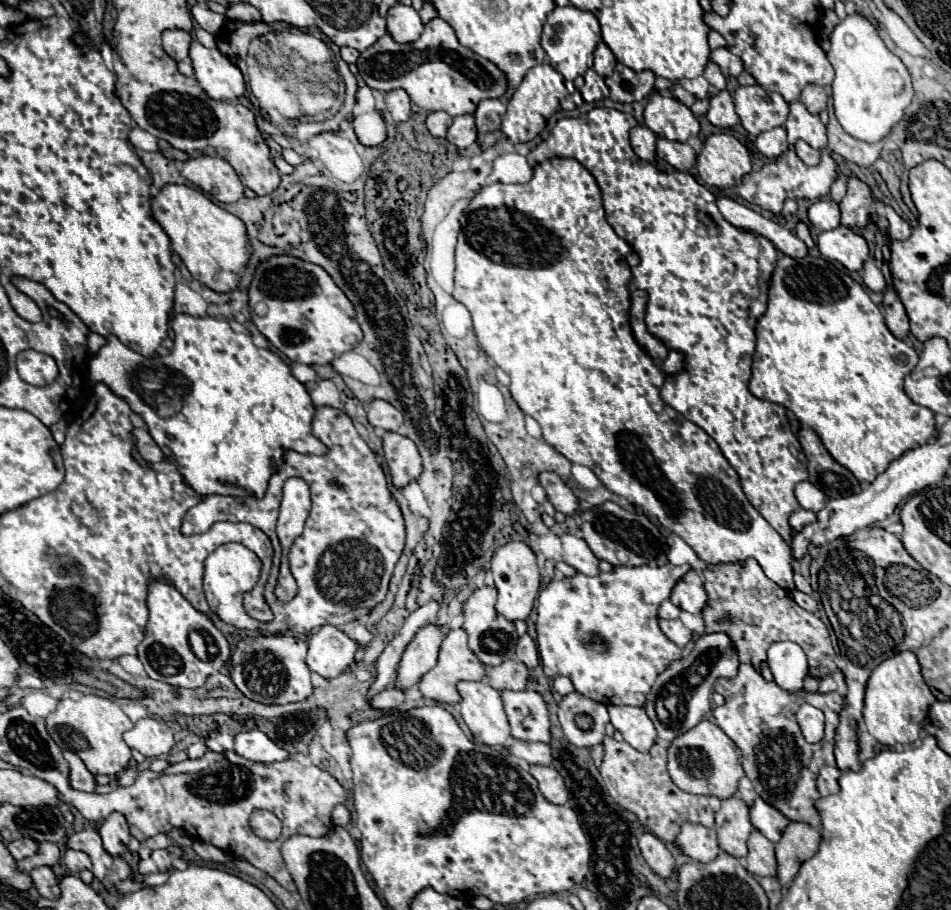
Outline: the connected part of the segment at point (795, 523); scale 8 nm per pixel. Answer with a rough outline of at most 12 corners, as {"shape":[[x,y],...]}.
{"shape":[[797,510],[789,522],[797,530],[815,520],[815,512]]}

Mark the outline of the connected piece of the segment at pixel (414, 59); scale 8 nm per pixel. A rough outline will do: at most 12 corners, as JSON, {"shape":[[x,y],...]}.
{"shape":[[443,18],[421,38],[385,34],[359,54],[369,88],[423,112],[473,114],[505,74]]}

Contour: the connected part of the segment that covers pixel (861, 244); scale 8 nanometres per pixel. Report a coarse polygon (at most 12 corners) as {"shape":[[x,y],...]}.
{"shape":[[843,226],[821,232],[823,258],[861,270],[867,242]]}

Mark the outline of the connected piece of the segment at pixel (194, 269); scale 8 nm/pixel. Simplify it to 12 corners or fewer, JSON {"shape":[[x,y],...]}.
{"shape":[[161,188],[151,206],[195,280],[233,292],[245,224],[203,192]]}

